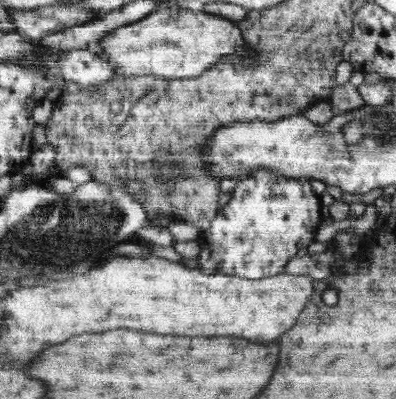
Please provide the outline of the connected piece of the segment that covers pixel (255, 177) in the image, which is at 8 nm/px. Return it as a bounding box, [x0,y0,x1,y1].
[199,168,322,280]

